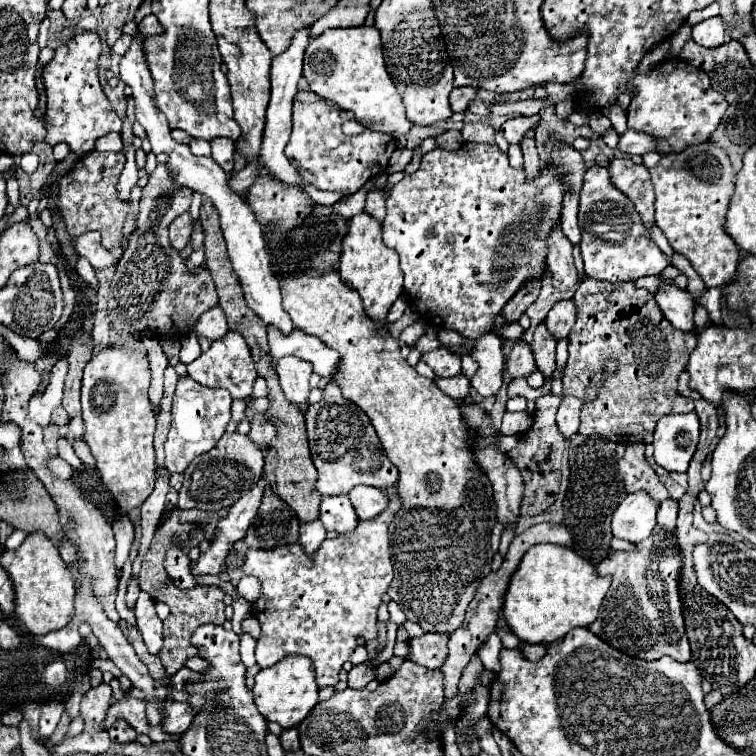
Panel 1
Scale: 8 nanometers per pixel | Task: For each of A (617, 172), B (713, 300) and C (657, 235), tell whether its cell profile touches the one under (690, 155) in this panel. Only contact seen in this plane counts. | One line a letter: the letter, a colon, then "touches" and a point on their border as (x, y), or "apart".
A: touches (654, 195)
B: touches (714, 287)
C: touches (665, 236)

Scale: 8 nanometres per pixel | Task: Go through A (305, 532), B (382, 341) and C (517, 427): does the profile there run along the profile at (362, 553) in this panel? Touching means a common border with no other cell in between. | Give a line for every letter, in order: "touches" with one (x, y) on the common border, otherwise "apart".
A: touches (306, 553)
B: touches (389, 540)
C: apart

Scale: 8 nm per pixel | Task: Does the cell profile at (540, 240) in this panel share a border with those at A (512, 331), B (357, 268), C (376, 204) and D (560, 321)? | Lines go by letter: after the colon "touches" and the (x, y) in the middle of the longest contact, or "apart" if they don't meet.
A: touches (493, 319)
B: touches (396, 252)
C: touches (385, 209)
D: apart

